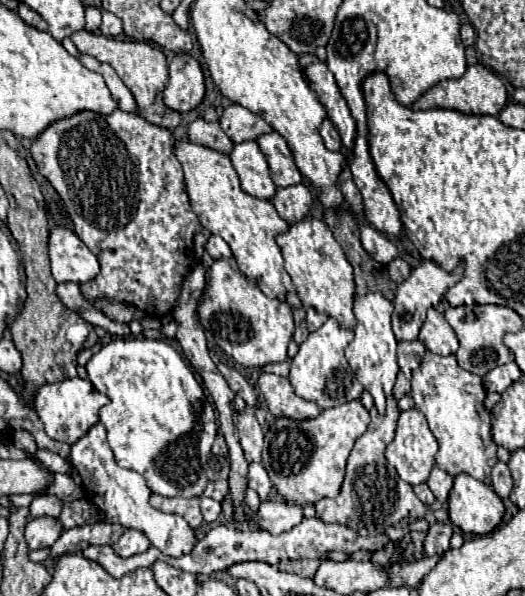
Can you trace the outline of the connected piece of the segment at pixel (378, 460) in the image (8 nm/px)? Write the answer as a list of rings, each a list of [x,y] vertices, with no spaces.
[[[389,397],[387,401],[385,417],[381,417],[377,409],[371,409],[371,423],[365,435],[355,441],[351,455],[347,459],[347,473],[341,485],[341,493],[335,499],[325,497],[315,503],[315,511],[321,521],[345,525],[363,537],[375,537],[407,517],[411,519],[425,517],[427,507],[417,499],[413,487],[403,479],[399,479],[399,475],[389,475],[387,471],[387,459],[383,453],[387,443],[391,443],[395,437],[397,417],[399,417],[399,409],[393,397]]]

